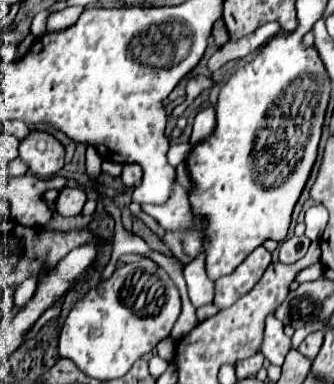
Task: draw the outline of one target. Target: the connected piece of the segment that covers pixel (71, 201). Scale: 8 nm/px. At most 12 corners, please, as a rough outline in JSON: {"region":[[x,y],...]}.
{"region":[[61,189],[57,211],[73,217],[83,211],[87,197],[81,189]]}

